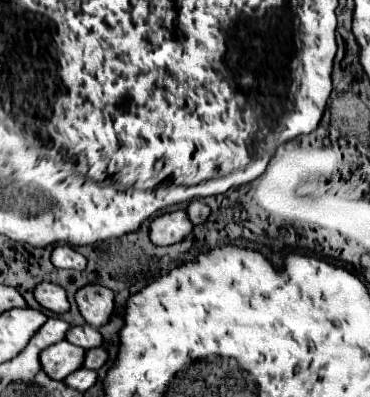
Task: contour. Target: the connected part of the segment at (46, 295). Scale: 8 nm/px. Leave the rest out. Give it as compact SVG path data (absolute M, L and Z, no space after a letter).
M41 282L37 288L35 288L35 298L37 302L51 310L51 312L57 312L57 314L63 314L63 312L69 312L69 300L67 300L67 292L63 286L59 284L53 284L53 282Z

